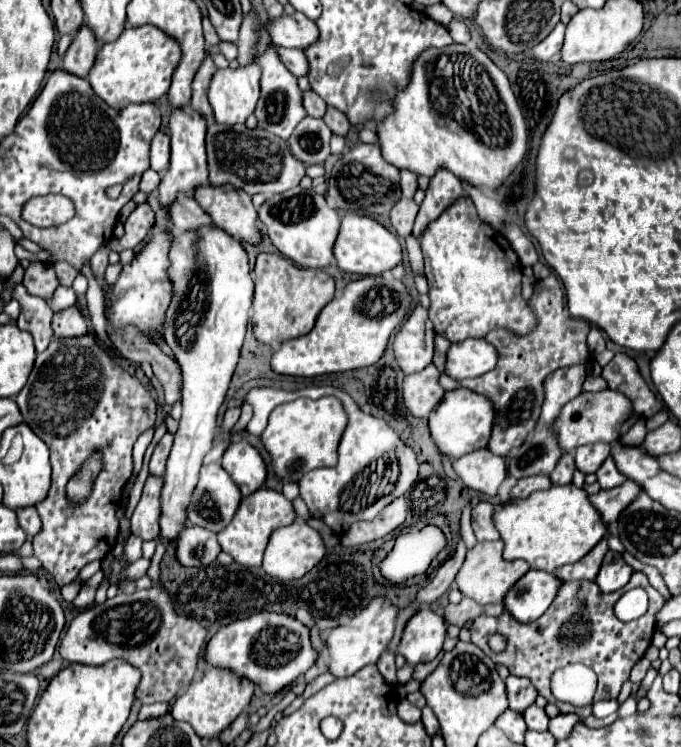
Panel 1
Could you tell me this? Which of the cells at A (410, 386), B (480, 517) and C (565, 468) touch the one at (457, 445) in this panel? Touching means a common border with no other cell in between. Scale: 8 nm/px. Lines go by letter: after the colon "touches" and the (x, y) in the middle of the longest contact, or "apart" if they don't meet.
A: touches (436, 405)
B: apart
C: apart

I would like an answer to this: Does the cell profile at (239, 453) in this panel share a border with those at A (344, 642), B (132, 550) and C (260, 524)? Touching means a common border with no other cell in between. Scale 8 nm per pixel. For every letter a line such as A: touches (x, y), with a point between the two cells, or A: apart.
A: apart
B: apart
C: touches (253, 492)

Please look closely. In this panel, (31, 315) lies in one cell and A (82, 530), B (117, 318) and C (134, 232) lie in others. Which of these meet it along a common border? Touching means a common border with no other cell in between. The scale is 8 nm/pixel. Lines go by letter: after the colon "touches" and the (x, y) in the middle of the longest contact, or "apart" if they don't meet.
A: touches (46, 347)
B: apart
C: apart

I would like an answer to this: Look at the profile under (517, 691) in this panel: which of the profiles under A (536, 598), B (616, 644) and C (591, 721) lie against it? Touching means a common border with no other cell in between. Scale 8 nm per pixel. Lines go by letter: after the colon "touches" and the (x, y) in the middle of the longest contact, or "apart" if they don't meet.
A: apart
B: touches (528, 680)
C: apart

